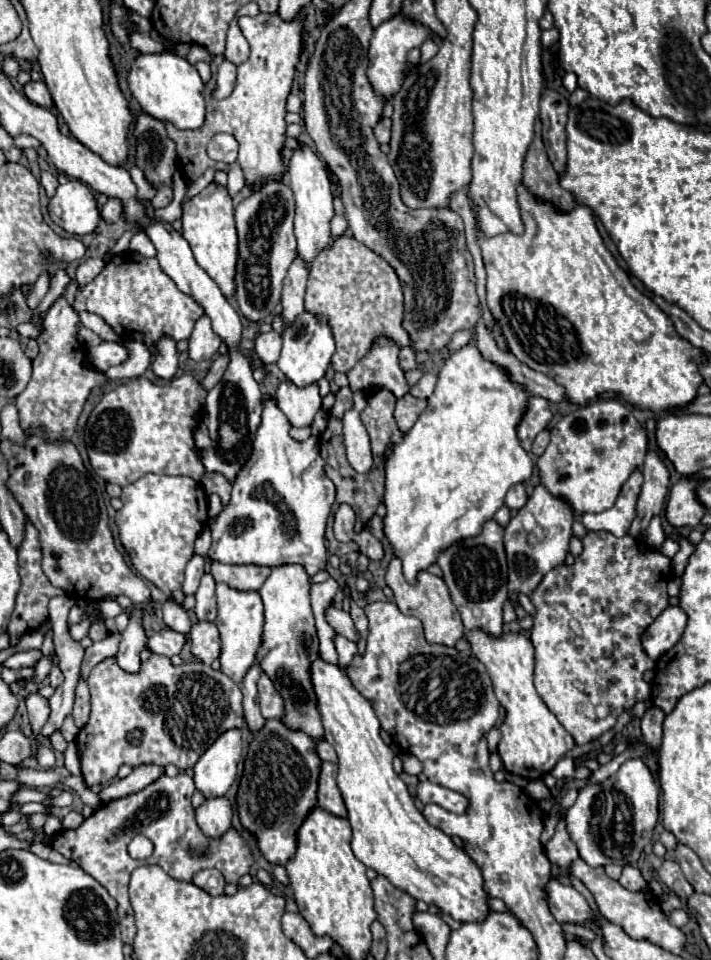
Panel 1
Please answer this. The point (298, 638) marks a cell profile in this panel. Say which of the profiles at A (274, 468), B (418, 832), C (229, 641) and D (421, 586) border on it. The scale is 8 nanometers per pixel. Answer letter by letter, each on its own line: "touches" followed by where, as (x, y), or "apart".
A: touches (295, 563)
B: touches (315, 695)
C: touches (263, 624)
D: apart

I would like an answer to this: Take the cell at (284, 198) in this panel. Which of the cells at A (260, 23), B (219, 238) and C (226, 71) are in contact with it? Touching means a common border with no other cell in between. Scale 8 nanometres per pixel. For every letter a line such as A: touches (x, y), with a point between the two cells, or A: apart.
A: touches (273, 177)
B: touches (237, 250)
C: apart

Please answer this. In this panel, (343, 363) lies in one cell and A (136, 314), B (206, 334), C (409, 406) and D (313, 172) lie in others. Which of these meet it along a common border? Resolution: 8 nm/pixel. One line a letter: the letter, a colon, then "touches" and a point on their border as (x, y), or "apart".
A: apart
B: apart
C: apart
D: touches (319, 251)

